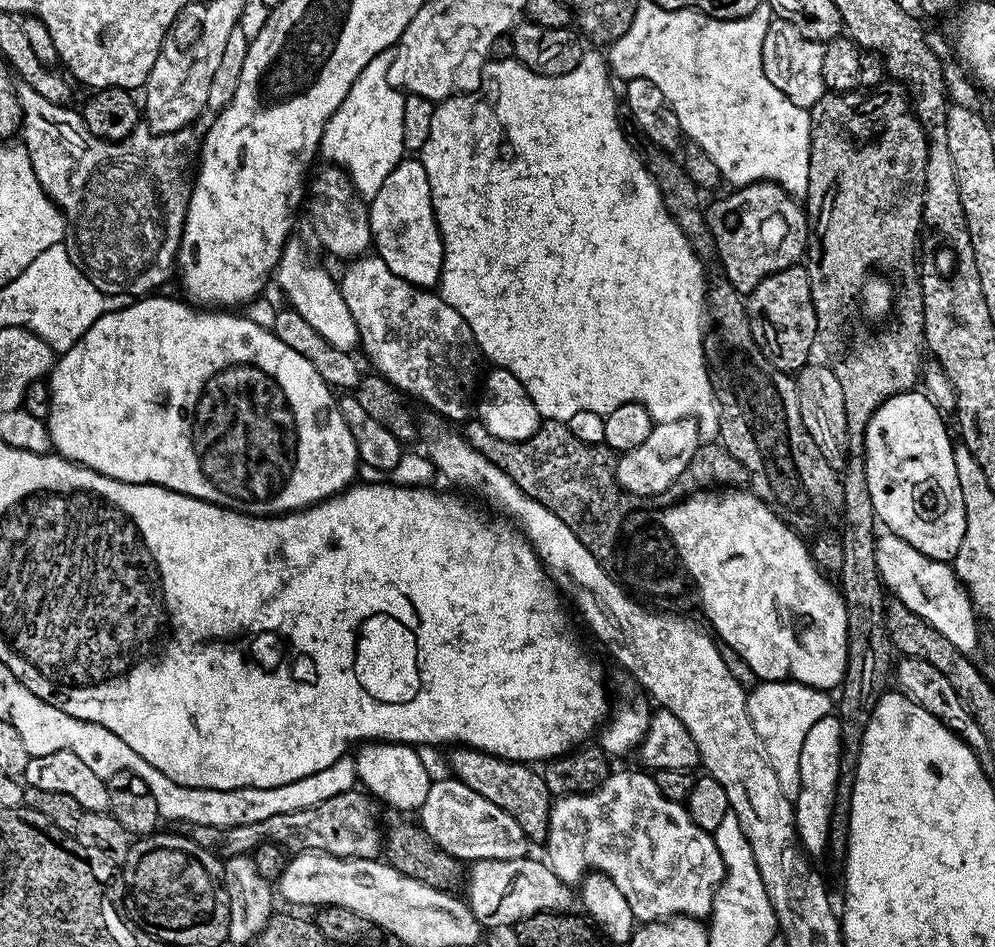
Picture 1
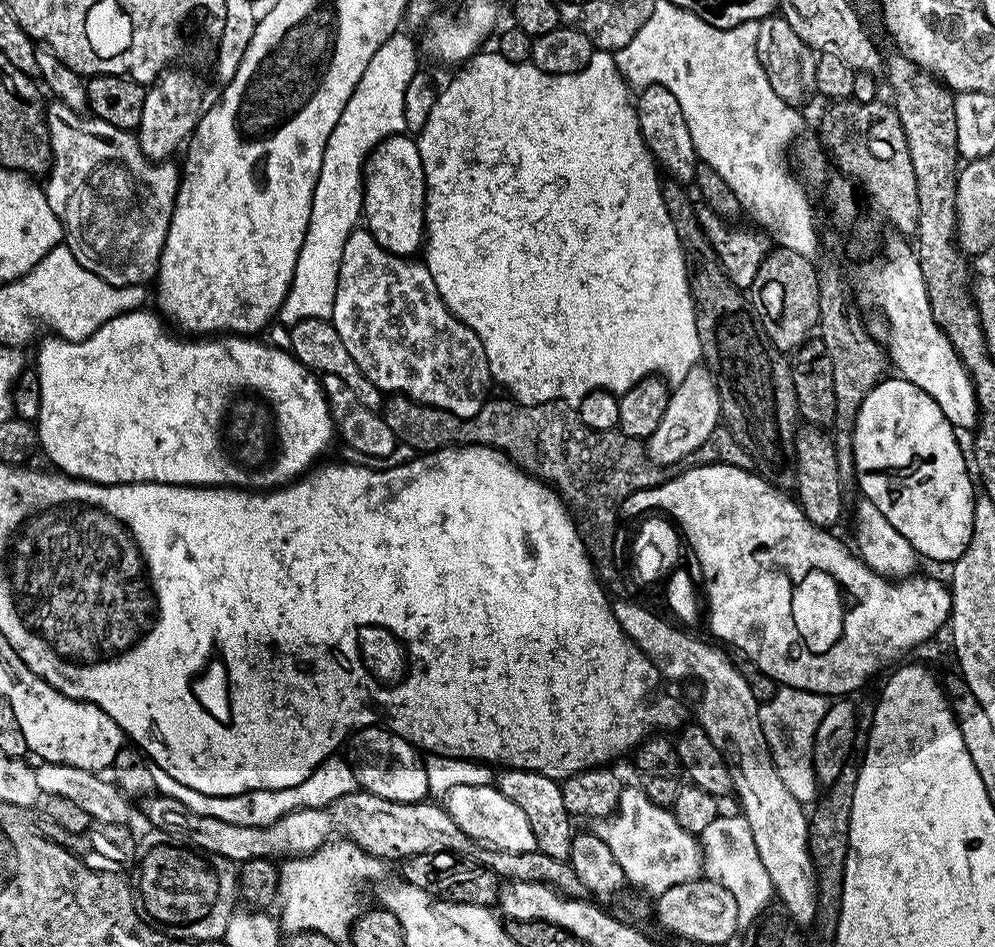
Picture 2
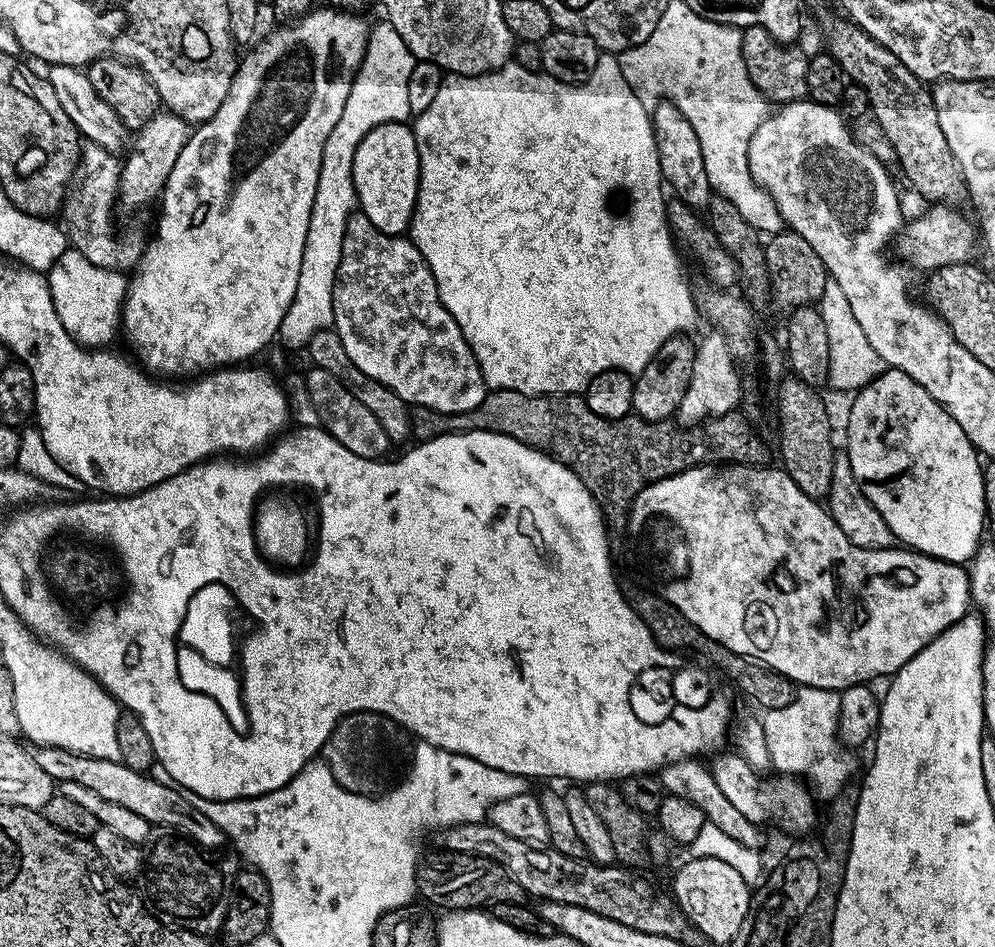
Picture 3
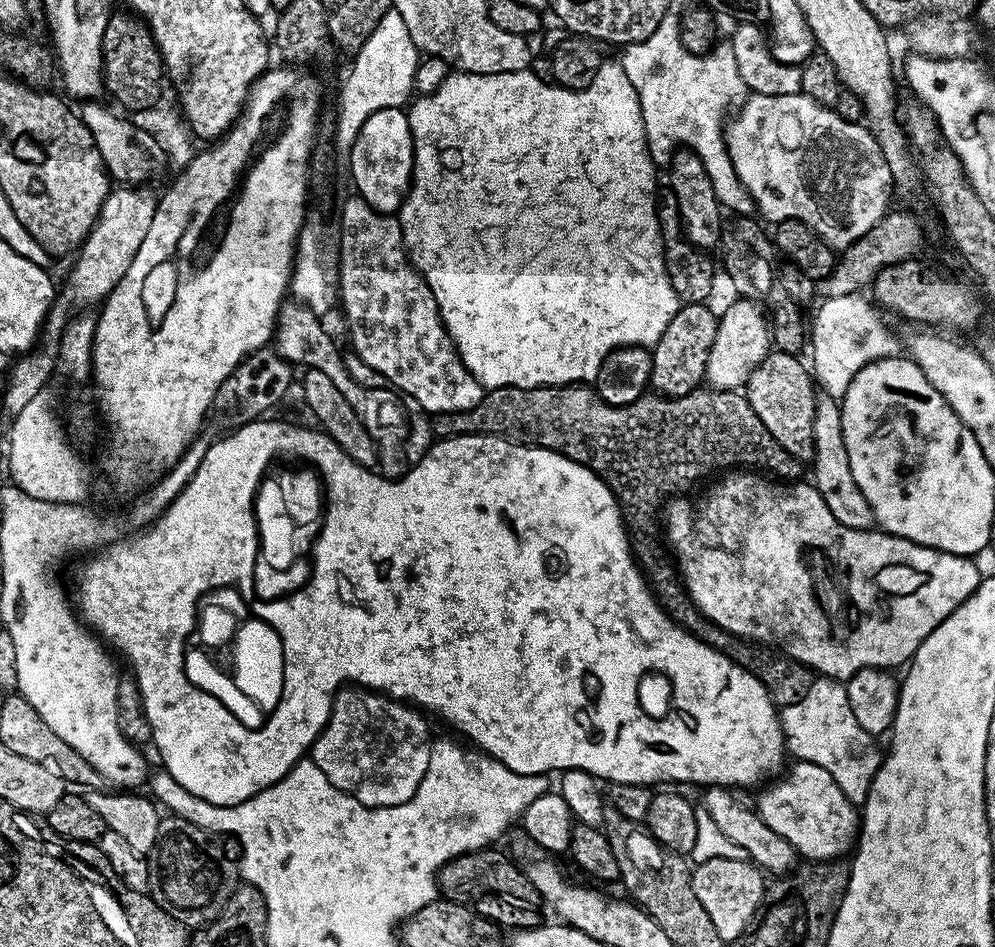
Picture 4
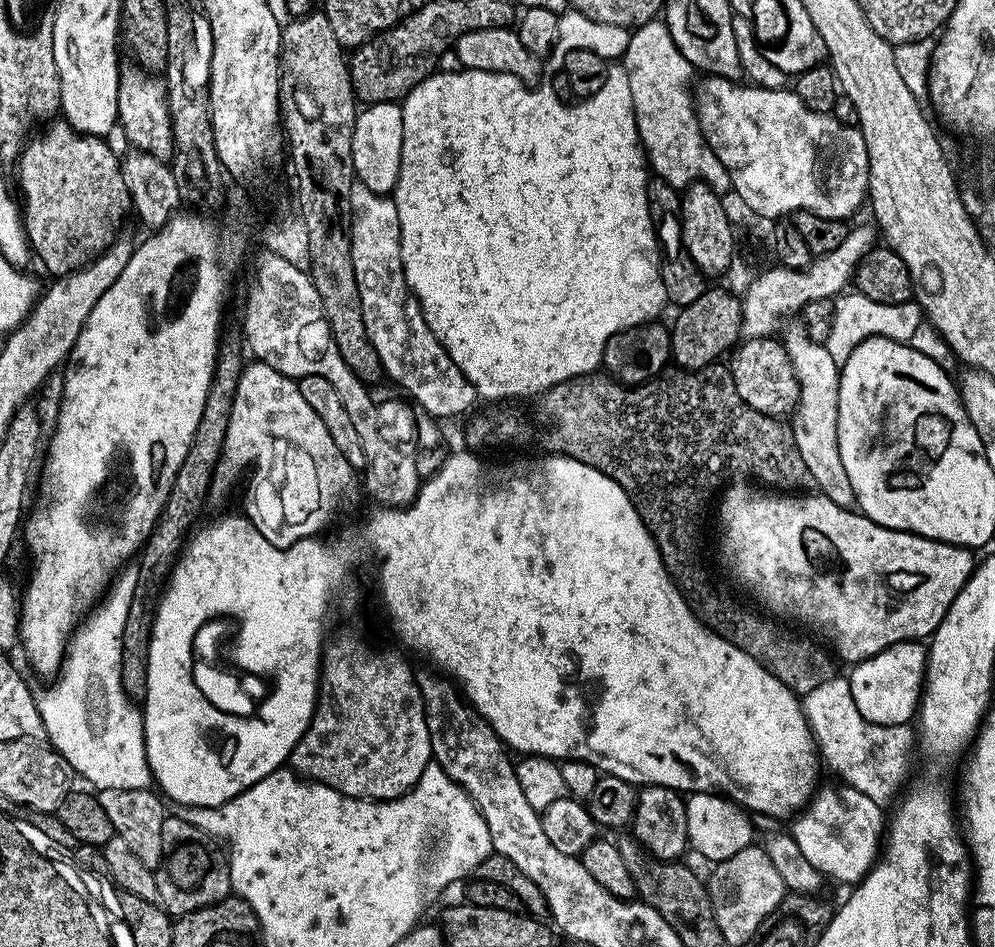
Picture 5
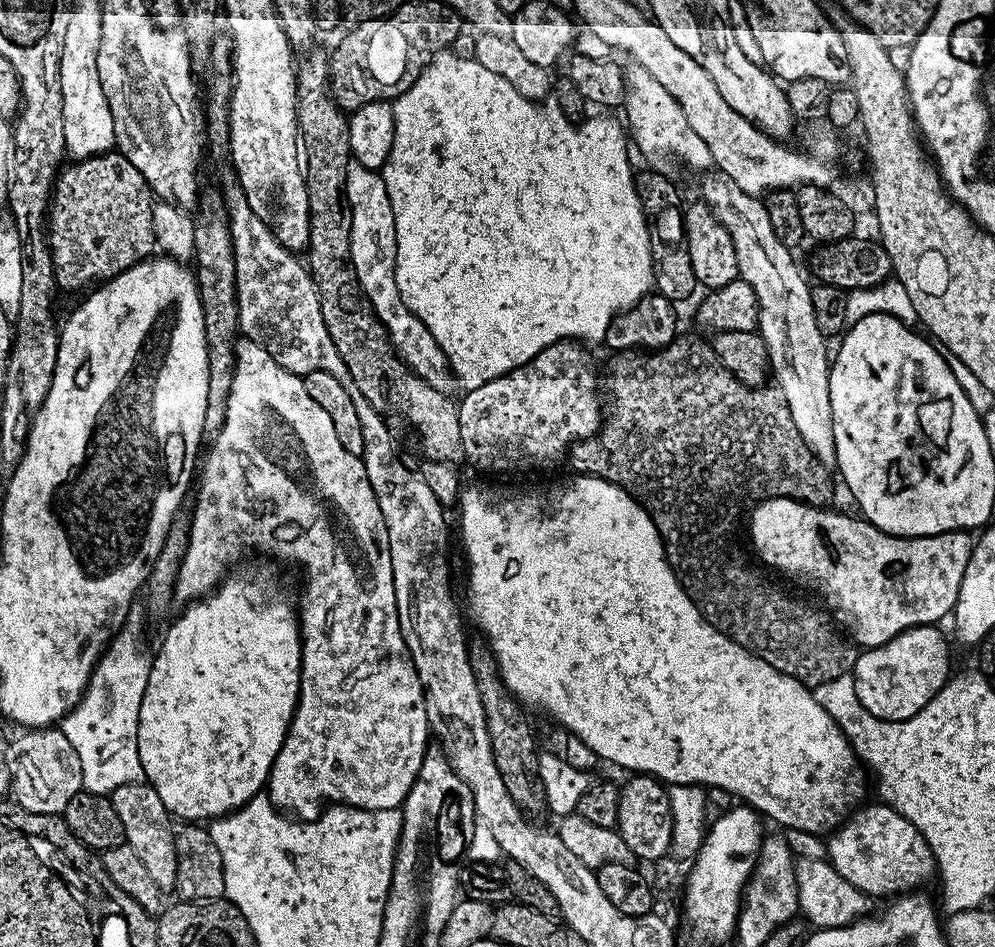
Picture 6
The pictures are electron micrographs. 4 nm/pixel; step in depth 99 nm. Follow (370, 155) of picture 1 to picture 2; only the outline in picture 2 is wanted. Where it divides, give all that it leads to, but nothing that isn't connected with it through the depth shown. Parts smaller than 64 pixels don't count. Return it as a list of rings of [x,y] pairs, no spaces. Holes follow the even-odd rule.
[[[398,30],[370,58],[362,78],[358,78],[358,86],[354,86],[354,94],[350,94],[350,102],[346,102],[346,110],[342,110],[342,118],[338,118],[338,126],[330,134],[326,142],[326,150],[322,154],[322,170],[318,174],[318,182],[314,186],[314,198],[310,206],[310,222],[306,226],[306,238],[302,242],[302,250],[298,250],[298,262],[294,266],[294,278],[288,288],[286,298],[278,313],[279,323],[291,326],[306,318],[327,320],[334,310],[334,294],[338,290],[338,270],[342,266],[342,250],[346,250],[346,238],[355,232],[362,220],[364,210],[364,165],[368,156],[386,138],[399,136],[406,129],[406,118],[402,110],[402,98],[406,94],[406,82],[414,78],[418,70],[416,64],[418,44],[415,44],[404,30]]]

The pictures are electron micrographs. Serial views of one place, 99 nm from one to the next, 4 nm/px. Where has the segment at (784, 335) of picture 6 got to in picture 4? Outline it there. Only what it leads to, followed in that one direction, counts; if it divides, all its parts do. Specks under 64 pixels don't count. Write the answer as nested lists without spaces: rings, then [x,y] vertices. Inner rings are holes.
[[[820,394],[816,398],[814,410],[814,430],[812,431],[814,454],[810,461],[812,477],[810,483],[822,494],[822,502],[830,509],[830,514],[842,522],[842,526],[851,528],[872,528],[874,517],[870,502],[866,502],[866,494],[858,490],[858,482],[854,482],[854,474],[850,470],[850,454],[846,454],[846,446],[842,438],[842,414],[839,403],[828,395]]]

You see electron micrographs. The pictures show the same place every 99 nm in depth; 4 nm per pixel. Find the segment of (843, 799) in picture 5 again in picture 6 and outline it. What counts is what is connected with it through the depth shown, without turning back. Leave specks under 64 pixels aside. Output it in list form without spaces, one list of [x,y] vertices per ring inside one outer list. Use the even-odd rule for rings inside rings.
[[[883,802],[868,804],[860,810],[855,809],[828,837],[826,840],[829,863],[838,870],[838,874],[845,878],[852,886],[866,893],[870,898],[876,896],[888,896],[887,898],[903,893],[910,884],[910,872],[916,880],[923,878],[926,872],[935,871],[935,860],[933,852],[925,836],[903,818],[892,807]]]

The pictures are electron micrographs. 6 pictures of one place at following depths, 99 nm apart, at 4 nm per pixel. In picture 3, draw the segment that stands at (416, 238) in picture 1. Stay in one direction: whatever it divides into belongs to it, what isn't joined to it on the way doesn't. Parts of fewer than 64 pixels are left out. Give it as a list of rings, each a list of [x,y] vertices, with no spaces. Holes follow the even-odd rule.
[[[386,122],[382,126],[374,126],[362,142],[358,142],[358,150],[354,150],[354,170],[352,171],[356,187],[356,203],[359,211],[363,212],[382,234],[403,236],[411,229],[412,215],[416,209],[416,199],[420,189],[420,159],[416,145],[416,133],[407,123]]]

